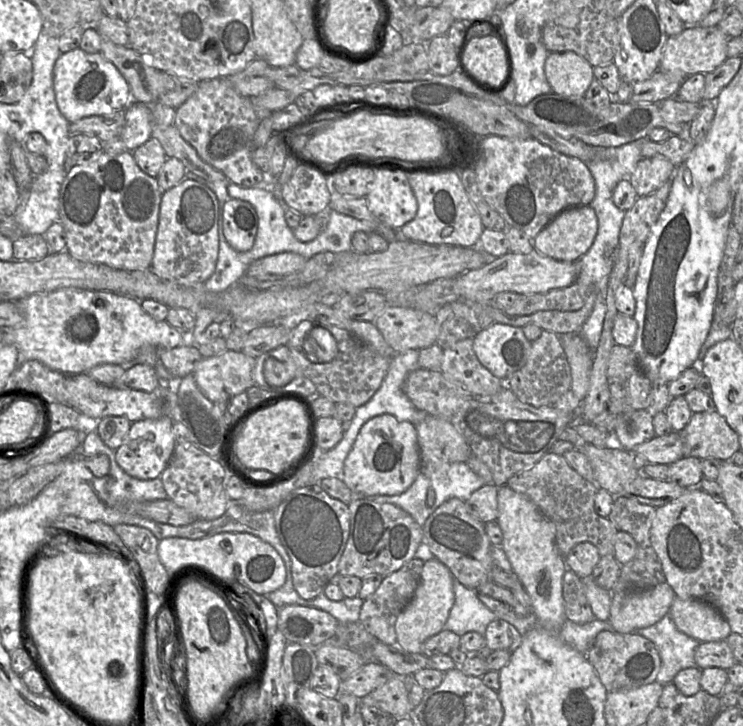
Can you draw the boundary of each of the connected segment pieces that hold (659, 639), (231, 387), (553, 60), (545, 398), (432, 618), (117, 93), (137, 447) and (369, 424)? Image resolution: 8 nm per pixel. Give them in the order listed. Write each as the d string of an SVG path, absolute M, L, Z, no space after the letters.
M670 613L654 625L635 632L649 639L658 649L661 668L656 682L659 684L671 683L679 671L697 666L694 655L700 642L681 632Z
M226 350L223 354L202 358L193 378L201 392L213 403L229 401L253 385L255 358L241 351Z
M573 51L550 52L544 64L544 73L553 93L583 97L594 79L593 68Z
M543 330L532 342L531 353L526 364L507 379L509 388L520 401L534 407L552 406L571 389L571 368L560 338L557 334Z
M436 557L424 563L413 598L395 622L396 645L399 648L409 653L421 653L422 644L444 629L455 601L453 580L450 569Z
M80 48L61 53L56 60L53 87L58 109L69 123L88 116L109 115L132 102L129 84L115 65L101 52L90 54Z
M169 416L131 423L130 430L121 446L115 450L115 460L120 468L129 476L141 480L160 477L169 463L176 445L172 425L173 419Z
M381 414L367 421L344 461L341 479L356 497L396 495L406 491L420 473L416 425Z

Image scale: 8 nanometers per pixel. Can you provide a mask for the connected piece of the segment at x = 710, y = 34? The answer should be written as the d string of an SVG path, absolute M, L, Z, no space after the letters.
M687 26L681 33L669 36L660 59L659 70L687 78L696 73L707 74L727 58L727 37L718 26Z

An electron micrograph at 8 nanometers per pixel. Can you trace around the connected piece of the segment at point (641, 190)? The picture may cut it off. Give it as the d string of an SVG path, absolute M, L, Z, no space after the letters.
M645 157L629 177L638 197L647 196L670 180L676 166L666 158Z

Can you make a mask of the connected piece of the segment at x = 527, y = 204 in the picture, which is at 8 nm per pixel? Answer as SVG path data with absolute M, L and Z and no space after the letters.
M491 135L476 137L476 140L471 165L475 170L481 195L508 226L523 231L531 240L561 211L569 207L590 205L592 202L595 181L587 164L582 160L556 152L532 137L519 140Z

